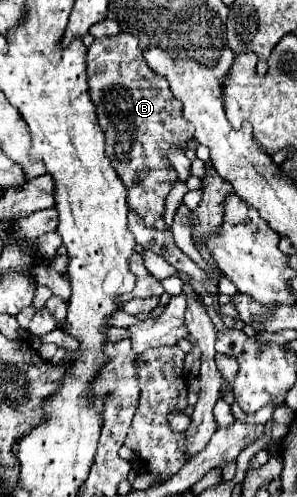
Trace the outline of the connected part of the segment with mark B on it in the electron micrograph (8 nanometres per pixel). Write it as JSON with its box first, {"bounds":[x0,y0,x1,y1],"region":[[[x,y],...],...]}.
{"bounds":[87,33,193,227],"region":[[[129,33],[95,39],[87,51],[87,75],[99,125],[107,139],[107,157],[127,187],[129,207],[145,225],[153,227],[155,219],[163,215],[165,197],[177,181],[167,149],[173,143],[185,145],[191,141],[193,125],[183,119],[183,105],[171,95],[167,79],[147,65],[137,37]]]}

